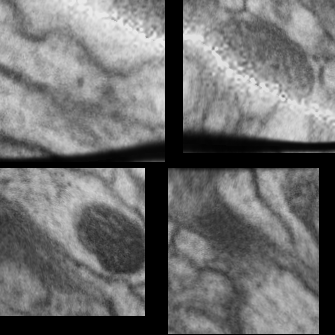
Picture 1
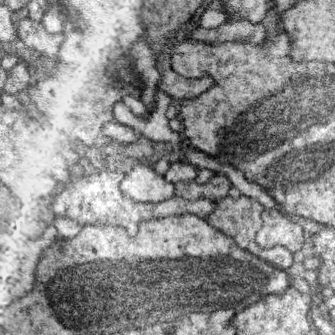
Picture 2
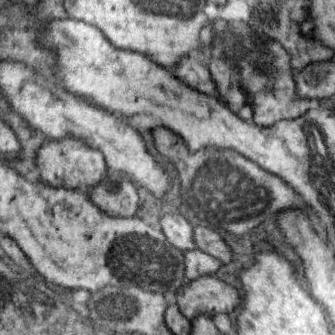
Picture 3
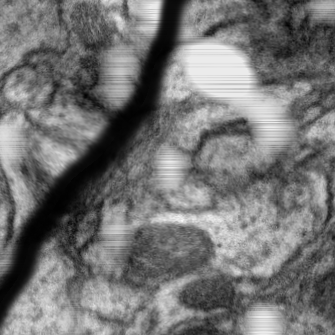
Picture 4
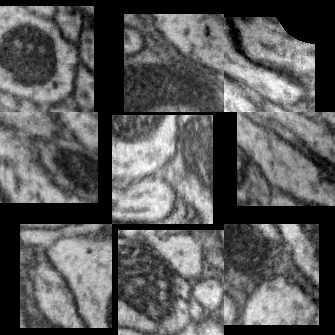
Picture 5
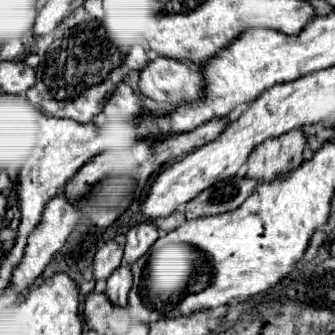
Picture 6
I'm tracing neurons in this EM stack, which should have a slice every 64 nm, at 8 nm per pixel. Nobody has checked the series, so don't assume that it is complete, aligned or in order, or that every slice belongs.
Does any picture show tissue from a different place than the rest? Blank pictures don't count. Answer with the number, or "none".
2

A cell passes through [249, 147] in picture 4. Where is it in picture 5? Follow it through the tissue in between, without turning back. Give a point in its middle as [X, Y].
[26, 116]

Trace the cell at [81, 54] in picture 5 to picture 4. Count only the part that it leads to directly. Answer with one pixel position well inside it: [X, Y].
[89, 227]

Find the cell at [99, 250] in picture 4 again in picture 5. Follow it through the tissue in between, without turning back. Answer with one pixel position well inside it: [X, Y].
[88, 86]

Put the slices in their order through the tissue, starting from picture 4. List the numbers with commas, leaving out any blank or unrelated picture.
4, 3, 6, 1, 5

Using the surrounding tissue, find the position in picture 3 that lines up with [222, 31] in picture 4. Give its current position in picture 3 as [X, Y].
[97, 36]

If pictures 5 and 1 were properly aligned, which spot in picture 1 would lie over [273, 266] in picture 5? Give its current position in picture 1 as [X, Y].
[276, 257]

